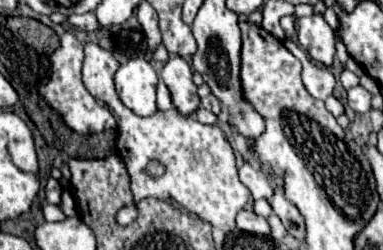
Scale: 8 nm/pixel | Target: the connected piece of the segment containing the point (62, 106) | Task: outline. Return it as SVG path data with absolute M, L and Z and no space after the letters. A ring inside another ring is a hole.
M65 32L65 36L61 38L61 46L51 54L51 80L49 84L41 86L41 96L63 116L65 124L79 134L93 134L107 128L115 128L117 122L111 110L95 102L95 98L83 86L81 66L83 66L83 44L71 32Z

